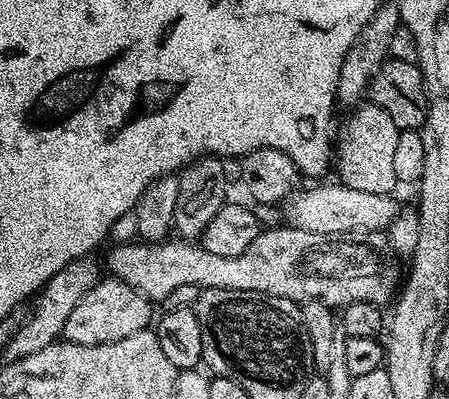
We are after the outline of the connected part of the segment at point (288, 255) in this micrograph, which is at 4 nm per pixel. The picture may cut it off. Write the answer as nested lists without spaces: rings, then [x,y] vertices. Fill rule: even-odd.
[[[266,227],[258,234],[252,247],[240,255],[212,255],[212,251],[204,251],[201,244],[186,239],[137,244],[116,246],[106,257],[106,265],[110,268],[108,273],[128,283],[137,293],[144,294],[154,303],[165,302],[173,289],[184,287],[187,283],[192,283],[199,291],[252,291],[302,303],[306,277],[310,277],[310,281],[314,281],[314,277],[322,277],[322,293],[330,297],[330,302],[337,301],[340,307],[353,301],[382,307],[400,289],[397,267],[382,257],[374,257],[374,245],[384,250],[388,245],[387,238],[381,232],[369,234],[368,239],[351,239],[346,235],[329,237],[306,233],[303,229]],[[294,277],[298,277],[302,285],[294,285]]]

